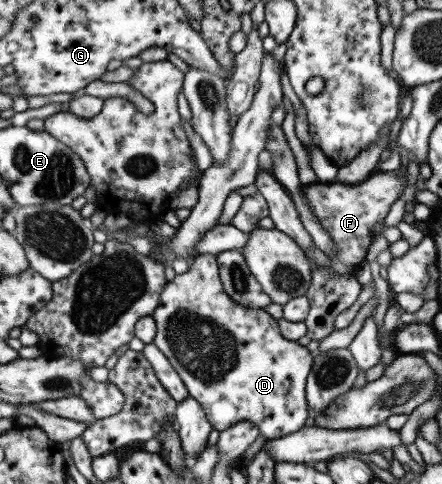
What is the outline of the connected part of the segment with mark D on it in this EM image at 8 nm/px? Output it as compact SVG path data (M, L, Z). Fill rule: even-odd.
M196 254L187 271L166 281L150 316L156 327L152 343L161 351L202 410L215 431L247 421L258 427L265 439L283 437L311 422L306 405L305 385L313 361L312 354L296 341L289 341L278 331L277 320L259 308L246 308L235 303L225 293L218 276L216 257Z

